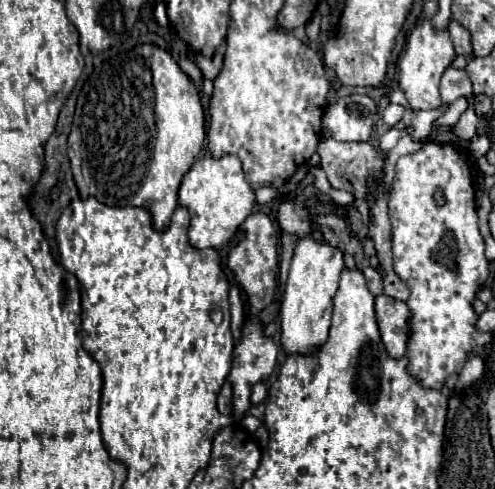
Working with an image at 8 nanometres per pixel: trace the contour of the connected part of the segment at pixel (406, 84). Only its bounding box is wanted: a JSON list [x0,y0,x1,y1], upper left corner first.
[399,20,455,110]

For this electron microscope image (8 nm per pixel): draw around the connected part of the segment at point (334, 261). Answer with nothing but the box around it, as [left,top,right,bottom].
[281,230,343,354]

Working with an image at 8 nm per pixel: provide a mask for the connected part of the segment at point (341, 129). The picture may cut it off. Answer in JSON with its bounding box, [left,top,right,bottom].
[321,94,375,142]

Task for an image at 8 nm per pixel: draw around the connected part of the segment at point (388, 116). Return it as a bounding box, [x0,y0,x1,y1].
[383,104,405,126]

